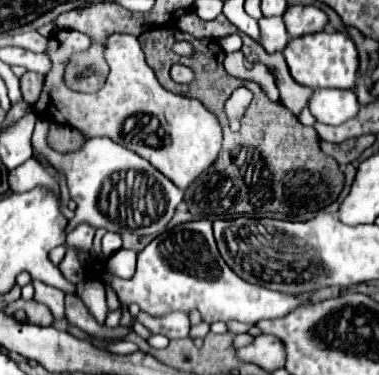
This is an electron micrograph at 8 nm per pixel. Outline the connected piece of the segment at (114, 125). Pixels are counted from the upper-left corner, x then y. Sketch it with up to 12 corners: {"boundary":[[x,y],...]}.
{"boundary":[[57,31],[35,115],[149,159],[185,191],[221,151],[201,101],[161,87],[135,35],[111,35],[95,95]]}

